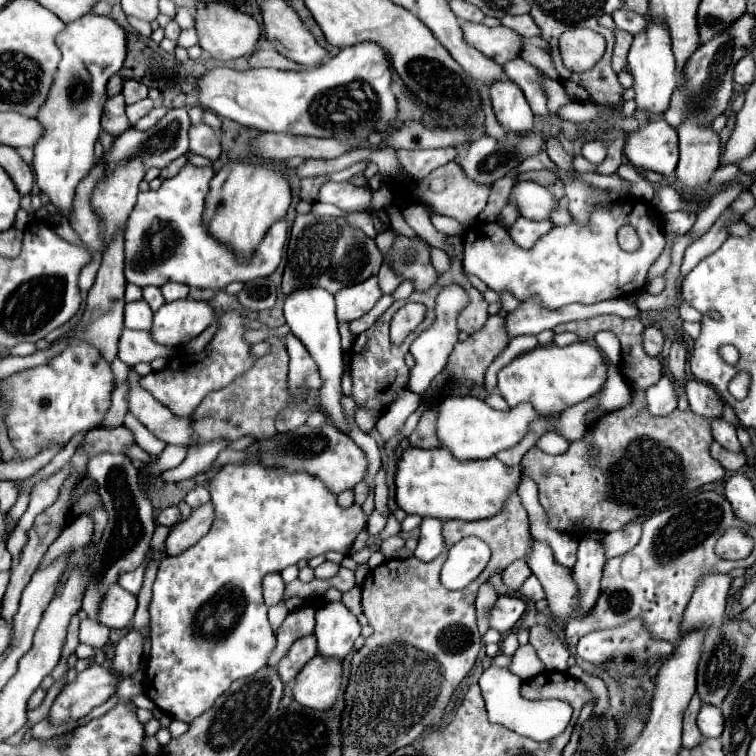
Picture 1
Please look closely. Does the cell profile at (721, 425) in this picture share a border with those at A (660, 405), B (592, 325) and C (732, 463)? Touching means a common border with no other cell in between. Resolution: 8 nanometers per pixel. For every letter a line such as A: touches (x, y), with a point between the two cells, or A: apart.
A: apart
B: touches (711, 430)
C: touches (725, 448)

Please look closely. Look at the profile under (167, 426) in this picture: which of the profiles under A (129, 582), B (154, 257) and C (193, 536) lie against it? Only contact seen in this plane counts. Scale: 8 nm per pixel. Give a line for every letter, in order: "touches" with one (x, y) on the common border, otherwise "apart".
A: apart
B: apart
C: apart

